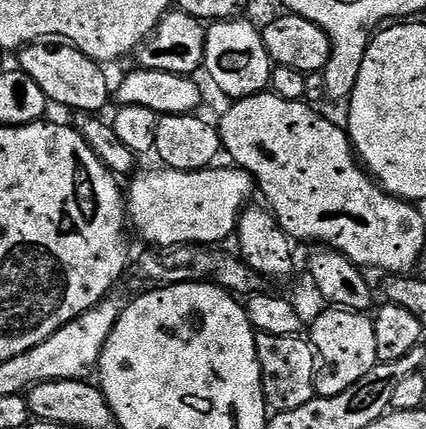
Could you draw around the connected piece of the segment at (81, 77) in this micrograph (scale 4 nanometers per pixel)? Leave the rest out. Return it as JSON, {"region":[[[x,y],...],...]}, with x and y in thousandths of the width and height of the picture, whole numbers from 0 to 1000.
{"region":[[[87,98],[59,103],[45,114],[45,166],[80,182],[89,200],[99,200],[99,219],[124,242],[143,242],[150,252],[181,252],[188,266],[235,266],[258,242],[258,196],[244,179],[232,147],[214,140],[190,112],[176,112],[157,98]]]}

